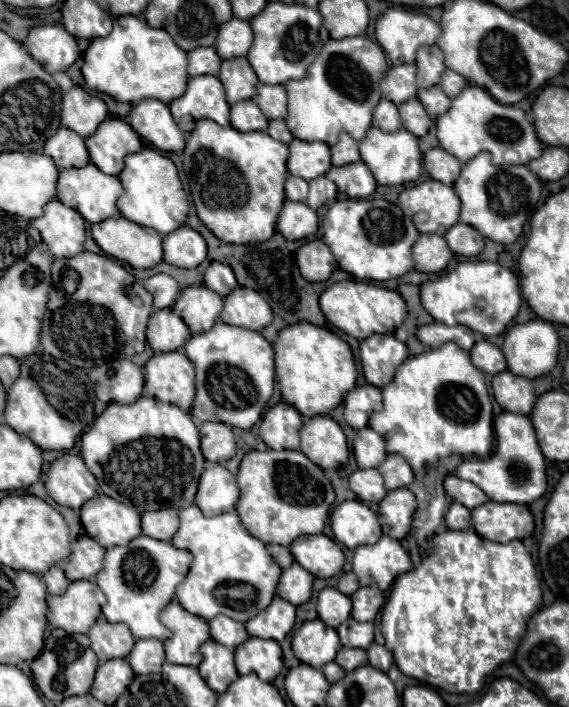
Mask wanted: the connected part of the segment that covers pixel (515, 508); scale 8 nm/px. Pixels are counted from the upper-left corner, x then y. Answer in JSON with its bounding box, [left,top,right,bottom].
[471,501,533,543]

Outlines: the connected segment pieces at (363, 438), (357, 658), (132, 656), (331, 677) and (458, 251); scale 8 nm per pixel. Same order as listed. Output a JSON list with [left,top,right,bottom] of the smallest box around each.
[[353,427,387,469],[335,647,367,673],[129,639,165,675],[323,661,345,683],[445,223,483,257]]

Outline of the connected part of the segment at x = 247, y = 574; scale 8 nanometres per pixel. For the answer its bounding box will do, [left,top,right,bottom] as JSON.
[171,505,281,623]

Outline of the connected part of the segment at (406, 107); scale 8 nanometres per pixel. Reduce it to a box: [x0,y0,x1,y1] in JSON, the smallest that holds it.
[399,99,431,137]

